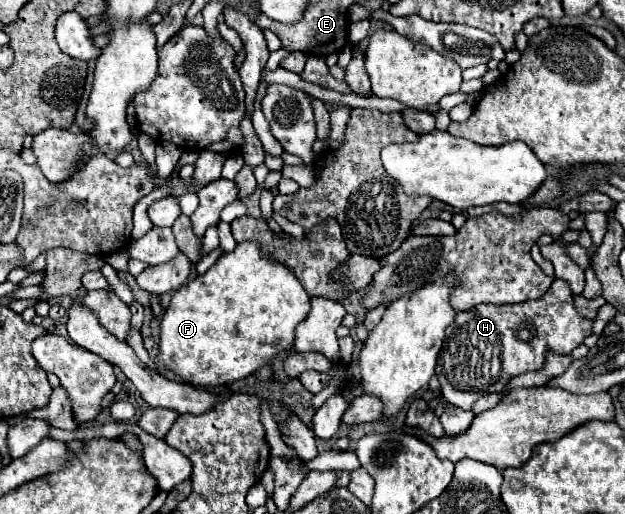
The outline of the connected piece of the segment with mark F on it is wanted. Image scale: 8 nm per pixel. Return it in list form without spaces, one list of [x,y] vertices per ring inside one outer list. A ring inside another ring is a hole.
[[[242,241],[232,253],[222,257],[204,273],[174,291],[170,307],[160,325],[160,361],[180,381],[190,385],[226,385],[244,379],[264,365],[272,365],[276,355],[294,347],[294,329],[308,317],[310,295],[298,277],[282,263],[274,263],[262,253],[258,241]]]

